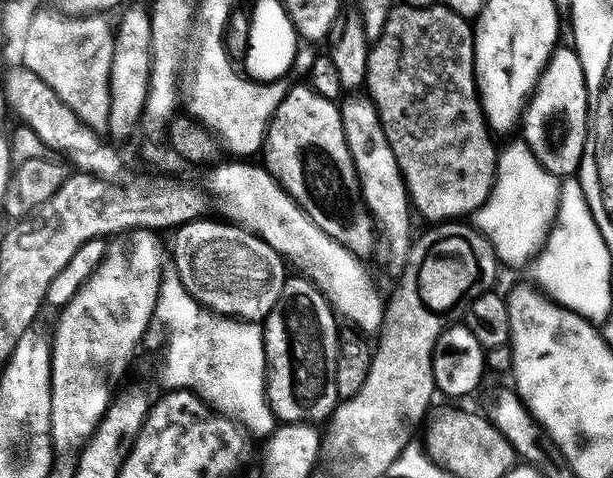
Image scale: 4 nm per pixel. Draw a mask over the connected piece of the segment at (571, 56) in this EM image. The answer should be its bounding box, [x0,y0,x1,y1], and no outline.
[523,47,589,178]

